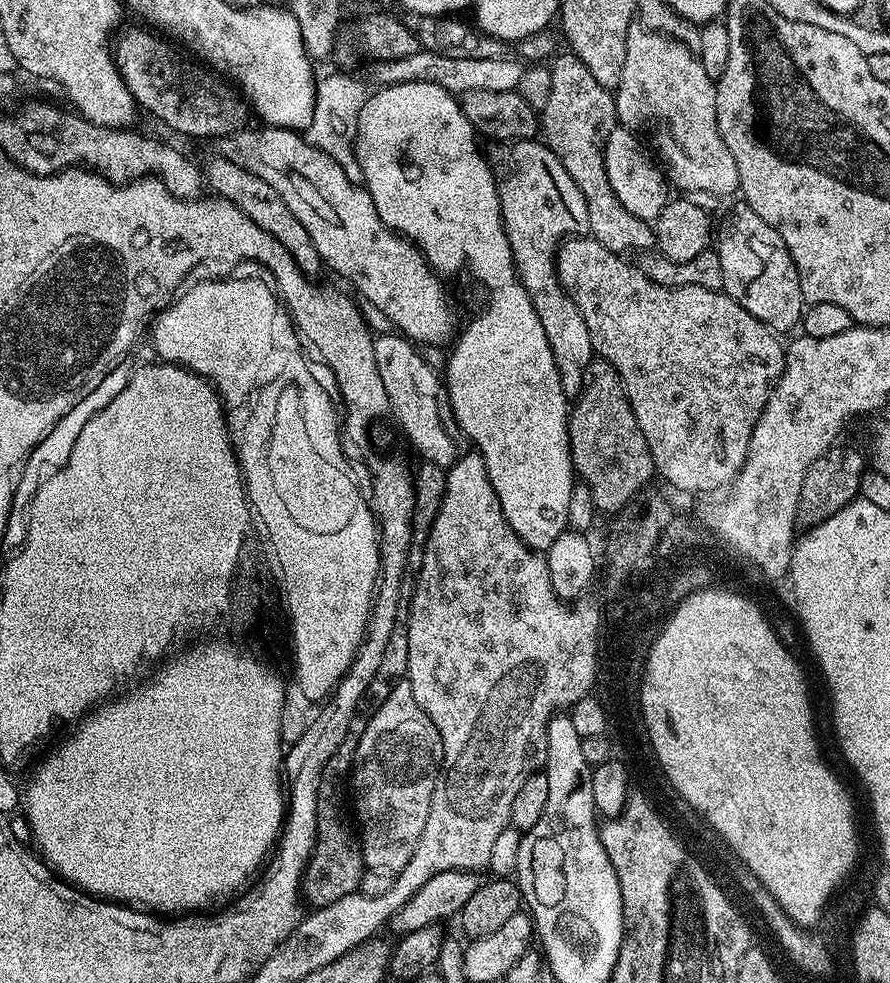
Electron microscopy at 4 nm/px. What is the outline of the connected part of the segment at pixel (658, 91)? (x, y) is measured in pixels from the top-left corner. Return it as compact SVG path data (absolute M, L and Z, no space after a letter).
M633 22L628 27L626 34L626 62L622 66L622 78L620 85L615 88L614 95L616 97L616 119L623 127L639 130L641 133L652 132L652 140L656 143L656 148L660 151L659 159L668 163L666 167L666 176L673 185L677 184L681 188L681 193L696 194L692 192L705 192L708 196L728 196L731 192L735 193L740 186L738 178L738 166L734 162L734 158L730 154L730 150L726 146L726 142L720 137L718 130L718 122L716 121L716 85L717 81L710 78L710 74L706 74L706 70L702 66L699 55L695 51L691 52L687 48L687 43L681 42L679 39L671 36L663 36L660 32L646 32L644 25L639 22Z

